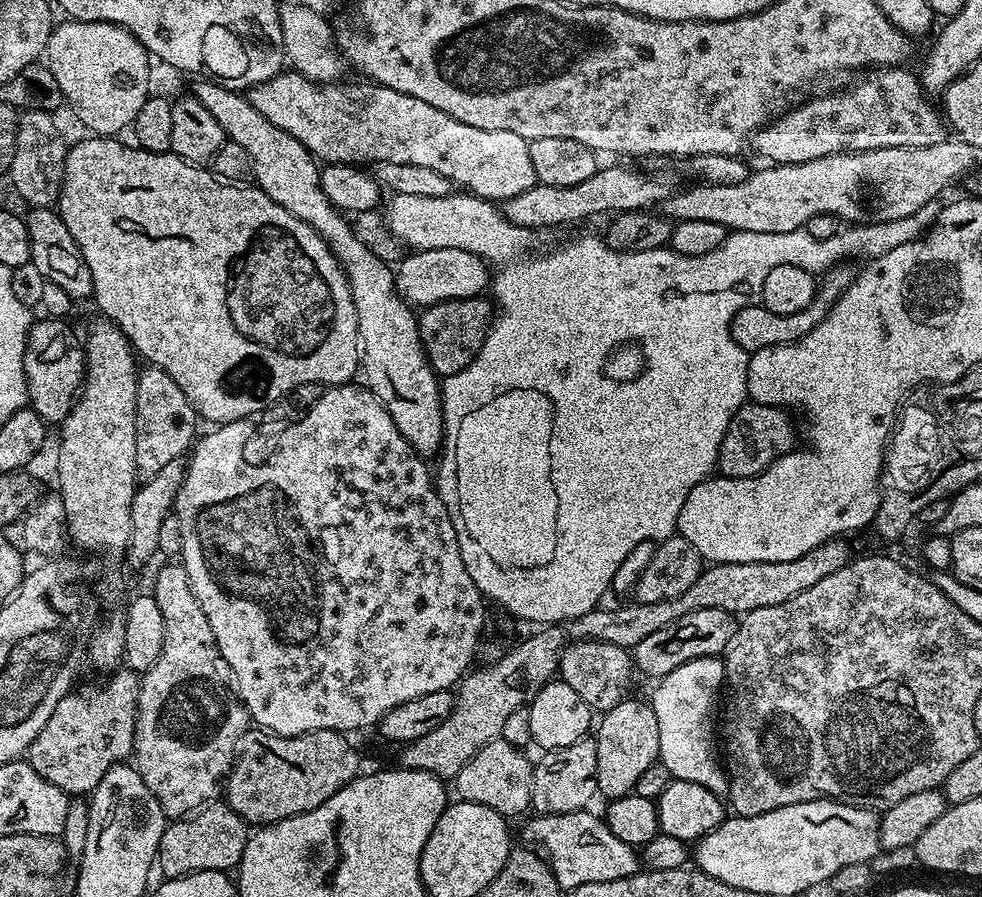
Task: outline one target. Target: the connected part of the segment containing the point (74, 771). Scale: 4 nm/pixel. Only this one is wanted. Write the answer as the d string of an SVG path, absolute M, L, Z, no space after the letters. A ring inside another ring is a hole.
M131 670L123 671L114 673L101 688L69 691L54 706L54 714L46 718L46 726L38 730L38 738L27 750L26 763L69 797L90 794L102 782L106 770L133 755L141 677Z

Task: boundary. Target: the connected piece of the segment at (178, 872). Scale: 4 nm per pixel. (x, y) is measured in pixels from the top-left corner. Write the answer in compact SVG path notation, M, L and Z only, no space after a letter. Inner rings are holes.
M212 802L207 806L183 817L176 818L165 827L160 839L160 850L158 853L158 868L165 873L165 877L188 876L191 872L222 872L227 873L228 868L235 869L239 865L242 854L248 845L250 825L248 821L229 808L227 803Z

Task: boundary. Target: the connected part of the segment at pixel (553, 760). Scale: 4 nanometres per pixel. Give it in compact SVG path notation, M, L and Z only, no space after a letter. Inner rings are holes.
M585 738L574 746L549 748L535 765L532 776L532 808L540 814L553 812L578 812L589 807L592 795L597 795L596 771L598 750L595 739Z

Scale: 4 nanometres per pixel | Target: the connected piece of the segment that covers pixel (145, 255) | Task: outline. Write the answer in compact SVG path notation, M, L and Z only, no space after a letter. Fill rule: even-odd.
M88 138L92 140L80 140L73 148L67 149L64 158L64 178L60 182L60 195L58 197L58 218L62 222L66 222L66 230L70 230L70 234L74 234L74 242L78 246L80 256L86 262L86 266L90 270L90 278L92 279L92 296L96 304L101 308L103 315L112 323L117 324L123 334L132 344L133 349L141 357L148 359L147 363L154 368L161 368L166 374L170 374L170 378L174 378L174 382L178 382L182 394L186 394L186 398L190 398L190 402L194 406L197 417L201 421L213 420L213 425L219 426L229 424L235 420L247 421L248 416L263 413L269 409L276 400L283 398L285 394L294 390L295 387L302 383L318 383L321 386L339 386L349 383L353 379L352 375L357 375L358 369L362 364L362 349L360 346L360 331L358 330L358 314L354 306L354 298L352 291L348 285L348 276L340 267L339 260L333 254L332 249L320 237L313 228L306 222L302 222L298 218L294 218L294 214L290 214L290 210L286 210L282 206L278 206L278 202L271 200L259 186L241 186L239 184L226 184L221 182L207 167L199 164L189 164L180 156L172 152L147 152L145 148L133 146L131 143L123 144L120 138Z

